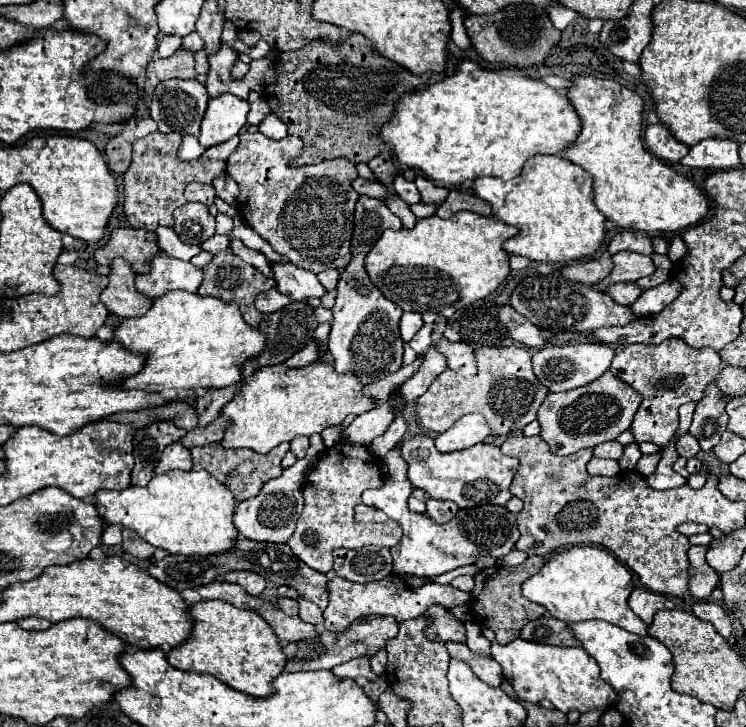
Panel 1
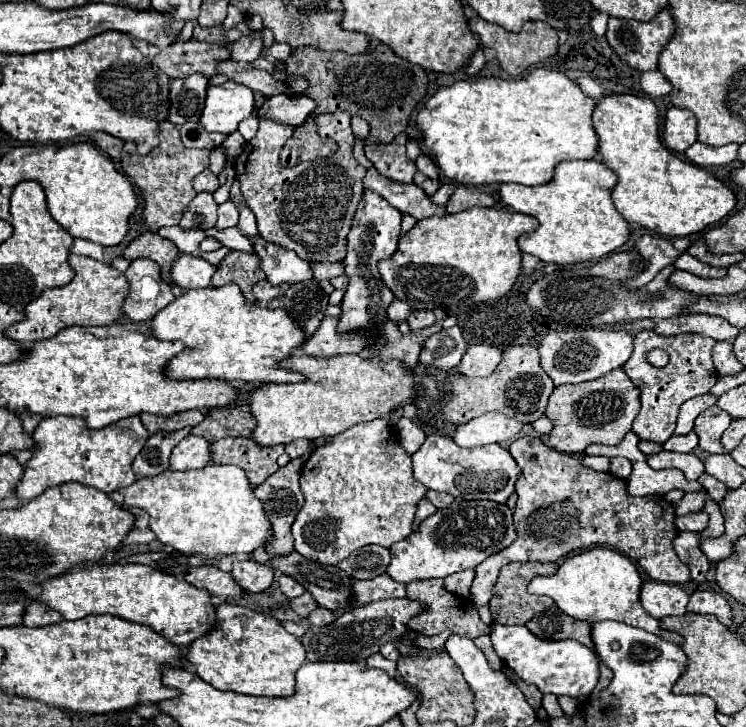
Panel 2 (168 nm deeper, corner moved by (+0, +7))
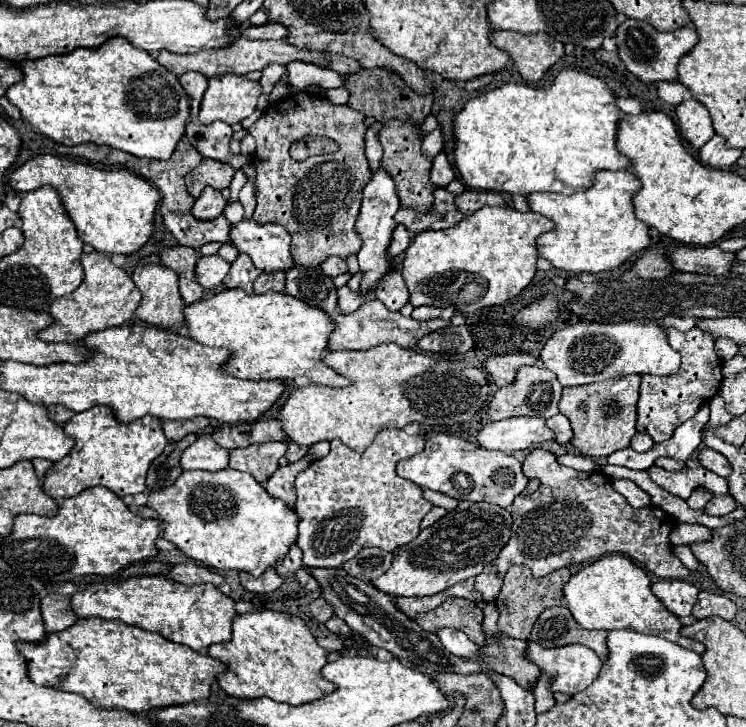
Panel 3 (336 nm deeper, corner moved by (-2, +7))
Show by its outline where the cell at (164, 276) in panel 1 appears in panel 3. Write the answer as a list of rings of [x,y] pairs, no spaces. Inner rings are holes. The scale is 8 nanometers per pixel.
[[[211,255],[211,257],[203,257],[197,263],[197,281],[205,287],[205,289],[213,289],[217,285],[221,285],[221,281],[225,279],[229,271],[229,263],[225,259],[221,259],[219,255]]]

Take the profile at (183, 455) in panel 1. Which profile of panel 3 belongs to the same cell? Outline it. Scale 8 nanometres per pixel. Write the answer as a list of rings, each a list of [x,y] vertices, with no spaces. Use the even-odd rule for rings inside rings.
[[[201,435],[181,457],[183,469],[205,469],[205,471],[221,471],[229,467],[229,451],[219,447],[209,435]]]

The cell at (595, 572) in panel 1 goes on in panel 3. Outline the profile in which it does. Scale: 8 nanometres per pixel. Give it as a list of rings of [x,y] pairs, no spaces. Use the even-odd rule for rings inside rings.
[[[605,555],[587,565],[569,579],[569,583],[563,587],[563,593],[575,621],[585,629],[631,629],[675,641],[677,645],[683,645],[699,655],[705,651],[703,643],[681,635],[681,619],[667,611],[667,607],[663,607],[663,603],[653,595],[647,573],[623,555]]]

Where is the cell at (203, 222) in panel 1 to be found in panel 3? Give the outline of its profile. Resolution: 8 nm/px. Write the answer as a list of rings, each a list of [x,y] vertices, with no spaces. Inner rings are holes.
[[[205,187],[201,197],[195,201],[191,213],[197,217],[197,219],[215,219],[223,213],[227,201],[223,199],[221,191],[213,189],[213,187]]]

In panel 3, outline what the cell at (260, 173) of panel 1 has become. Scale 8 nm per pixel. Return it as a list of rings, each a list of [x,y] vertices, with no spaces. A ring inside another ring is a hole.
[[[301,91],[297,95],[287,95],[281,99],[281,103],[271,103],[259,121],[255,121],[249,127],[249,133],[253,135],[257,143],[257,151],[253,155],[253,165],[257,169],[257,207],[255,207],[255,221],[259,223],[279,223],[289,229],[293,243],[291,243],[291,255],[297,265],[305,267],[317,267],[323,263],[323,259],[337,255],[341,259],[347,259],[349,255],[357,255],[363,241],[359,239],[359,233],[355,231],[355,219],[359,215],[361,205],[361,191],[371,179],[371,169],[365,157],[365,115],[347,107],[347,105],[335,105],[323,95],[315,95],[309,91]],[[303,135],[329,135],[335,143],[339,143],[339,149],[329,155],[317,155],[309,157],[305,161],[293,161],[289,155],[289,147],[295,141],[301,141]]]

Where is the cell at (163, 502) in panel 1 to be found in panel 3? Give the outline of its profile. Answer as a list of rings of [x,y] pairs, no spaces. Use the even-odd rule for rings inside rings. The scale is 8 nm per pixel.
[[[223,469],[223,471],[183,471],[183,475],[175,481],[175,487],[163,491],[149,491],[149,503],[151,509],[157,511],[159,519],[167,525],[163,531],[163,537],[175,543],[187,557],[193,557],[197,561],[203,561],[205,565],[225,571],[245,571],[253,577],[263,575],[267,567],[275,567],[275,563],[281,563],[283,557],[289,553],[289,547],[297,543],[297,523],[299,517],[293,507],[287,507],[287,503],[281,503],[281,499],[275,499],[267,495],[263,485],[255,481],[249,473],[239,473],[235,469]]]

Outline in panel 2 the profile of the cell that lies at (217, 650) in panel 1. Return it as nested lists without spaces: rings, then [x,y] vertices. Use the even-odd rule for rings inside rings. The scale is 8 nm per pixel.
[[[221,603],[215,607],[215,625],[197,641],[187,647],[187,663],[195,667],[195,673],[209,685],[221,691],[237,691],[245,695],[265,695],[265,697],[287,697],[295,691],[295,671],[305,661],[305,649],[297,637],[287,633],[277,619],[257,613],[249,607]]]

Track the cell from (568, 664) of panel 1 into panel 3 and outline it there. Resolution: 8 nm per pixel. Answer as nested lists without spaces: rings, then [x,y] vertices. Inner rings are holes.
[[[529,643],[527,657],[541,667],[541,673],[555,675],[553,691],[575,695],[587,689],[601,671],[601,659],[585,645],[565,645],[559,649],[543,649]]]

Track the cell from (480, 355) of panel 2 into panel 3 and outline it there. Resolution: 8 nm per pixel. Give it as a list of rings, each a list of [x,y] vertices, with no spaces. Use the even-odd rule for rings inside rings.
[[[495,355],[495,357],[489,357],[487,363],[485,363],[485,371],[489,373],[489,379],[503,387],[507,383],[513,383],[515,381],[515,375],[519,371],[519,367],[525,367],[525,365],[535,365],[539,363],[533,355]]]

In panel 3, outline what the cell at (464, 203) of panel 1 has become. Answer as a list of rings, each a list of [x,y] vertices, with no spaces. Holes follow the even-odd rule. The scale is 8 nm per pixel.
[[[465,189],[465,193],[461,193],[457,197],[457,209],[463,215],[471,215],[475,211],[479,211],[485,205],[503,205],[503,197],[499,193],[491,193],[491,191],[477,191],[477,189]]]

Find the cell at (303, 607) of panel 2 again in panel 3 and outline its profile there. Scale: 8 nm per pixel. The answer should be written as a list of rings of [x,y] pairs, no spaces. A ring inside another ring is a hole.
[[[323,597],[315,599],[315,601],[309,605],[309,611],[311,611],[311,615],[313,615],[317,621],[321,621],[321,623],[325,623],[327,619],[331,619],[331,617],[335,615],[333,607],[331,607],[329,603],[325,603]]]

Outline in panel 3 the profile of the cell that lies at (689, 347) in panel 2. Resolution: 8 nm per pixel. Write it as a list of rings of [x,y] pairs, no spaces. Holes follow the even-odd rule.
[[[673,327],[667,329],[667,337],[673,349],[677,349],[683,357],[681,369],[669,377],[655,377],[643,375],[641,377],[641,397],[639,397],[639,417],[637,417],[637,431],[647,433],[653,437],[655,443],[671,439],[673,431],[693,417],[703,403],[707,403],[721,387],[721,359],[715,353],[715,339],[711,333],[701,329],[689,329],[681,333]]]

